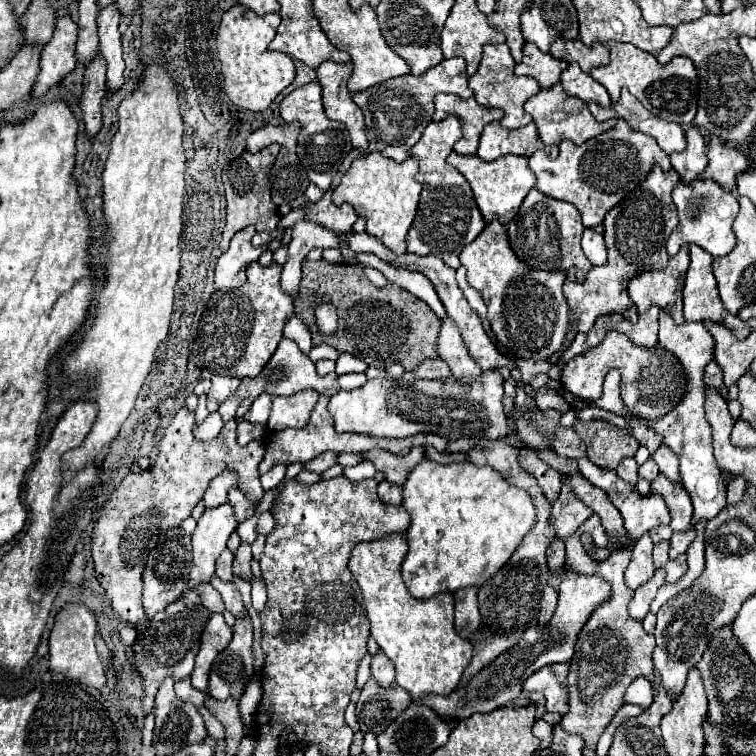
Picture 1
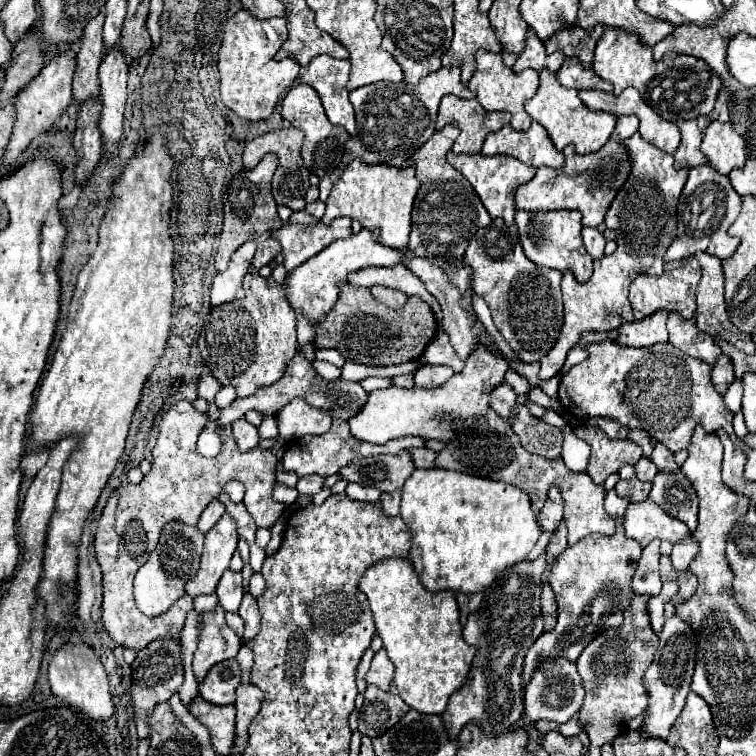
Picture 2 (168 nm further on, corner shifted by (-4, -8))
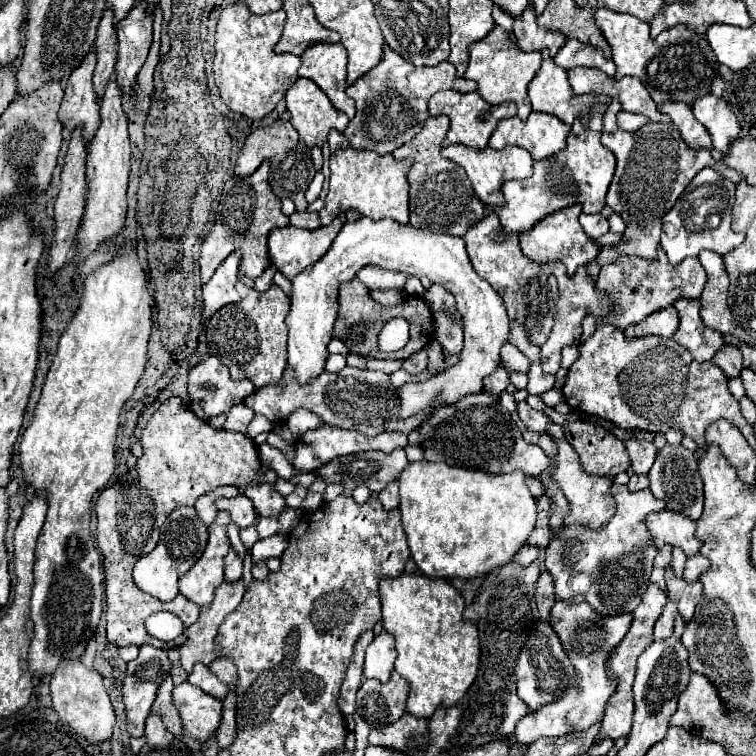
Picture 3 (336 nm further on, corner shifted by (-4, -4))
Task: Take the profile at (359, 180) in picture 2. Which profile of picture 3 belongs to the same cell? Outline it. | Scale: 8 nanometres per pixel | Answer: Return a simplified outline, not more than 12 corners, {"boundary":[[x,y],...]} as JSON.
{"boundary":[[346,148],[330,158],[322,226],[358,210],[409,223],[408,162]]}

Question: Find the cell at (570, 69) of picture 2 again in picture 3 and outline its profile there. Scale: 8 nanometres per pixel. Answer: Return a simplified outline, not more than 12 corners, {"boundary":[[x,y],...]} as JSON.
{"boundary":[[566,40],[556,66],[596,68],[610,78],[614,62],[578,40]]}

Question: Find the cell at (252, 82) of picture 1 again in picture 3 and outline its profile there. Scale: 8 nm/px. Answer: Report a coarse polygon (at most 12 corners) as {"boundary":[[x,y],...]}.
{"boundary":[[238,2],[216,26],[214,80],[246,118],[276,108],[300,58],[274,54],[284,10]]}

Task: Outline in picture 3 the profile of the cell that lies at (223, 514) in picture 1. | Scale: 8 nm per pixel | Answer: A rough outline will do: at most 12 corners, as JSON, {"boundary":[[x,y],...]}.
{"boundary":[[218,512],[202,558],[178,582],[180,594],[210,604],[224,582],[230,514]]}

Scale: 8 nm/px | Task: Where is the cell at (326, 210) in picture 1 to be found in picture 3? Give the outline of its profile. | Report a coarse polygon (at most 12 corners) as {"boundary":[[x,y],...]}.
{"boundary":[[344,226],[270,230],[270,262],[292,280],[314,264]]}

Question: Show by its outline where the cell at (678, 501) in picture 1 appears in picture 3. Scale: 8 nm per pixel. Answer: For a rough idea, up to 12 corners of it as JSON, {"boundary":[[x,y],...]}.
{"boundary":[[664,446],[648,472],[666,510],[698,520],[698,458]]}

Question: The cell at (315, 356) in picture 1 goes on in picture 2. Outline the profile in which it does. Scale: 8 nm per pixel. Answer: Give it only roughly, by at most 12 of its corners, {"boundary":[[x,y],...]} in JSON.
{"boundary":[[316,350],[316,360],[344,366],[344,358],[336,350]]}

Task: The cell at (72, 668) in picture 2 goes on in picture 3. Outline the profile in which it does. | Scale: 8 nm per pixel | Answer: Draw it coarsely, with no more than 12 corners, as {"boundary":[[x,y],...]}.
{"boundary":[[62,660],[52,706],[70,734],[106,740],[114,708],[104,678]]}

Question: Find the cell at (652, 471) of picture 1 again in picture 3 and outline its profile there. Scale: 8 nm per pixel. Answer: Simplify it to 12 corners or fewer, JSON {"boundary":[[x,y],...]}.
{"boundary":[[628,440],[634,474],[648,474],[654,458],[654,444]]}

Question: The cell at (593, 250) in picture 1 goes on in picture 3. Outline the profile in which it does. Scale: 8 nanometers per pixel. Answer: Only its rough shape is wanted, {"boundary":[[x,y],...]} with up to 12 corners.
{"boundary":[[580,214],[580,224],[592,240],[608,232],[602,214]]}

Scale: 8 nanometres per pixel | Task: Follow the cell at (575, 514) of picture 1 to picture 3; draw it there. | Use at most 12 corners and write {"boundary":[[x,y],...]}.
{"boundary":[[530,544],[518,550],[514,556],[518,564],[528,566],[538,558],[540,548]]}

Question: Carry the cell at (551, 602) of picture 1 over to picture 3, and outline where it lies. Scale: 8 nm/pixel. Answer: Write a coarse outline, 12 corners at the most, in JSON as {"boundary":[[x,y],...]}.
{"boundary":[[548,572],[536,582],[540,620],[548,622],[556,604],[554,582]]}

